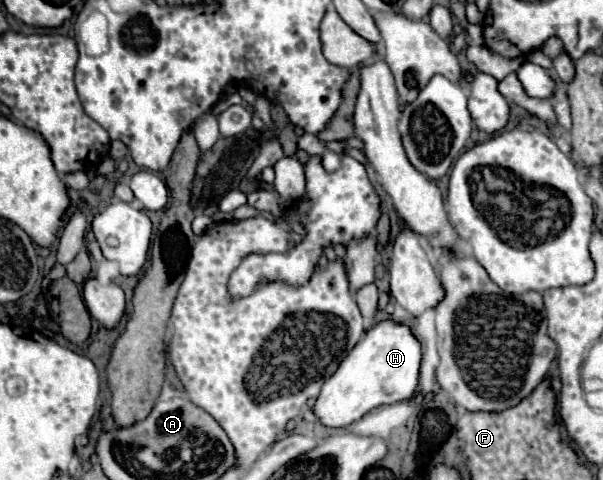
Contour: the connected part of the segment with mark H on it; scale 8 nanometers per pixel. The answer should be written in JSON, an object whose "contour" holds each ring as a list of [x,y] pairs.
{"contour":[[[392,319],[376,323],[364,333],[356,347],[344,357],[336,373],[324,383],[314,403],[318,421],[326,427],[344,427],[380,405],[410,399],[418,387],[420,359],[422,345],[408,325]]]}

